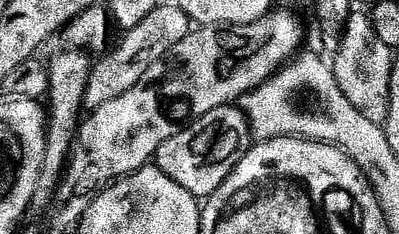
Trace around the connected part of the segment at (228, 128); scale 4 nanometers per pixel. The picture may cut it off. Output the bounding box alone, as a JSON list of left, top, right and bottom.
[154,108,253,199]

